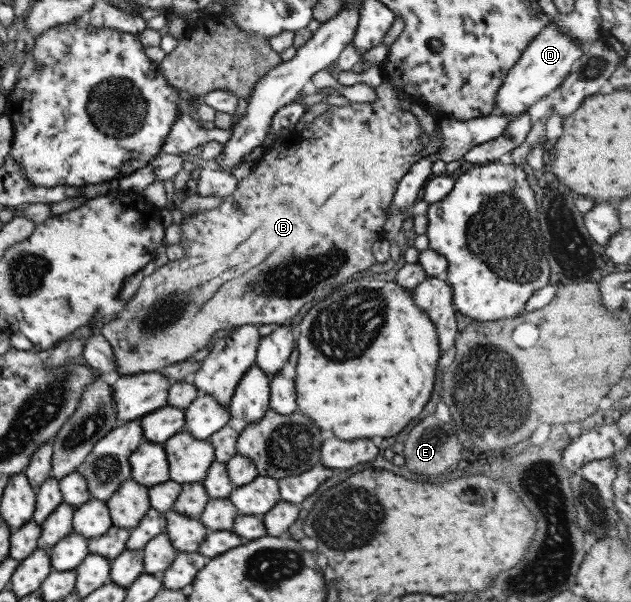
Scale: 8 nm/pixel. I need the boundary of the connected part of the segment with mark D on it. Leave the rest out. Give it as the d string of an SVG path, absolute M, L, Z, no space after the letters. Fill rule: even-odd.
M549 22L522 51L518 62L505 73L501 87L494 97L495 114L507 114L512 118L523 114L531 105L561 85L581 54L581 46L571 41L570 37L562 34L562 31Z

